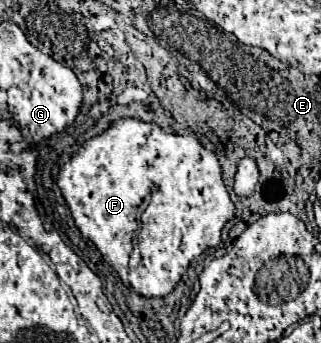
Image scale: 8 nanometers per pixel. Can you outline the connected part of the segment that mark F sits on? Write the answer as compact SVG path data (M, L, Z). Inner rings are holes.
M117 118L111 126L95 138L89 138L69 162L59 170L57 186L71 210L75 226L81 234L91 240L103 258L119 272L123 284L131 294L145 298L165 298L169 296L181 276L187 272L189 262L221 242L223 226L235 218L235 204L229 198L227 184L223 182L221 164L213 150L205 148L197 136L181 136L163 130L155 122L143 122L137 118ZM149 196L149 206L141 214L139 248L141 262L137 268L129 266L133 252L133 236L137 234L137 210L139 204Z

